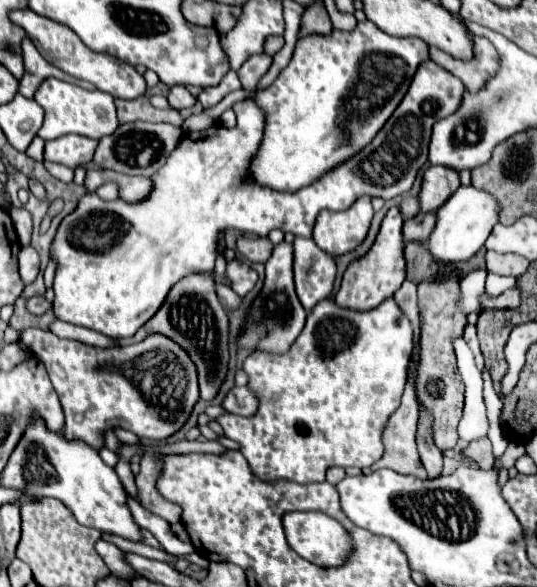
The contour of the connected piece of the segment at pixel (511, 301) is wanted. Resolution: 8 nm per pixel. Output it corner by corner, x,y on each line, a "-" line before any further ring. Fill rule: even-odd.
509,288
499,298
493,298
493,300
487,298
487,294
485,294
485,296
481,296
481,304
485,308
517,308
519,306
519,290

